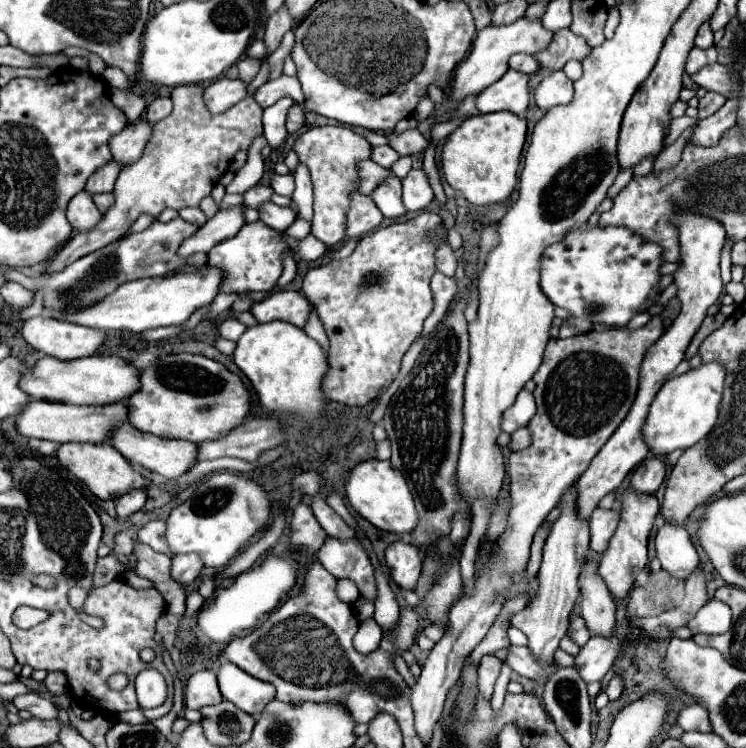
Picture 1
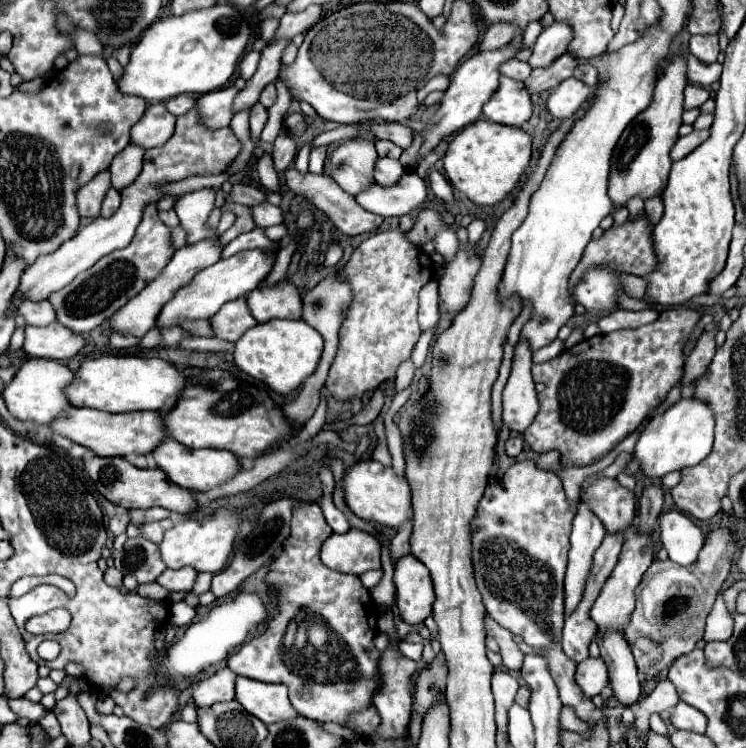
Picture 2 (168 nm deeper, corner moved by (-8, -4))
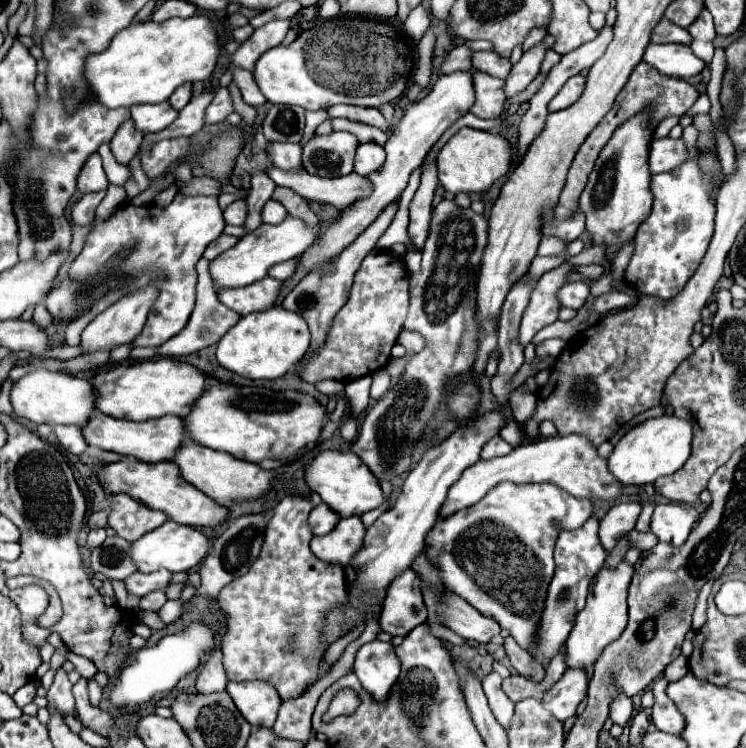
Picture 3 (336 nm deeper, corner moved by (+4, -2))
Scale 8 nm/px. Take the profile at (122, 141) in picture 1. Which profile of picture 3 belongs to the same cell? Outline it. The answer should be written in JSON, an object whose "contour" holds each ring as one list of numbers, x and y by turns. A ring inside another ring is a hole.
{"contour":[[140,103,140,105,134,105,130,111,132,111,134,127,144,135,166,129,176,119,176,113,178,113,178,111,172,111,168,103]]}

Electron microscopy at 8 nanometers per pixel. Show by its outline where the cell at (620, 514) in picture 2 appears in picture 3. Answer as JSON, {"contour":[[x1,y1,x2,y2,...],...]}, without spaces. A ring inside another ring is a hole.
{"contour":[[556,435,550,439,540,439,534,443,520,445,504,457,494,457,490,461,480,459,478,463,464,469,460,479,448,489,448,497,440,509,440,515,448,517,464,507,474,505,476,501,482,499,482,495,488,489,492,489,500,481,512,481,512,483,548,481,578,499,590,501,592,505,612,503,612,501,620,499,620,495,622,495,622,485,616,481,616,477,610,475,606,461,598,457,596,447,592,447,588,441,584,441,582,435,568,435,568,437]]}

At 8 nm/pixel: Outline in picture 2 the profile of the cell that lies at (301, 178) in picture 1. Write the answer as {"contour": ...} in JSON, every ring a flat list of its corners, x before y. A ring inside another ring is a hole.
{"contour":[[322,145,322,147,312,149,312,153,310,153,310,171,312,173,322,173,326,151,328,151,328,145]]}

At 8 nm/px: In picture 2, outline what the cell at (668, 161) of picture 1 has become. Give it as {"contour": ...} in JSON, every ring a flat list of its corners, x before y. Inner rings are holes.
{"contour":[[654,197,654,199,648,199,646,201,646,207,644,207,644,217,646,217,646,221,648,221,648,225,650,227,654,227,658,221,660,221,660,217,662,217,662,199,658,199,658,197]]}

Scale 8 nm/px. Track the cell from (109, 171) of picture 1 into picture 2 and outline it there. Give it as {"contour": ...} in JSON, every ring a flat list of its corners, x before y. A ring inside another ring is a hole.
{"contour":[[128,145,124,151,120,151,110,165,112,187,118,191,128,187,140,175,142,161,144,161,144,149,140,149,140,145]]}

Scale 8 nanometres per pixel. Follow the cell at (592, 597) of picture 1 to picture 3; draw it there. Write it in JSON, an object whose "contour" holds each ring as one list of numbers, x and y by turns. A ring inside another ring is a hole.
{"contour":[[618,693,610,705,610,719,618,725,624,725,632,715,632,699,624,693]]}

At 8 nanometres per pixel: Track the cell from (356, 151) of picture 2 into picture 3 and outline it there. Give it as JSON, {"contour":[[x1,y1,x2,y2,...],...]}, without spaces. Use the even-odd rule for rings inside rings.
{"contour":[[332,131,324,137,312,137,304,145,302,163,310,175,318,177,340,177,352,173,354,155,360,141,356,135,346,131]]}

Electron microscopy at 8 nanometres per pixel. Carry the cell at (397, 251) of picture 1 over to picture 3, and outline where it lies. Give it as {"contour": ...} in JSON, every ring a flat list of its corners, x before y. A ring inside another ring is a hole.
{"contour":[[374,247,356,271,350,299,336,315,324,347,302,369,300,377,312,385,326,379,348,383,382,369,390,361,390,349,396,343,408,315,408,289,410,277,404,259]]}

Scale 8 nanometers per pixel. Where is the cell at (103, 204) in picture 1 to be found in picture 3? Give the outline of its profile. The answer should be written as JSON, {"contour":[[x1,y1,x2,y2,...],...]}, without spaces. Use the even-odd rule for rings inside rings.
{"contour":[[98,191,98,193,88,193,84,195,74,207,72,207,72,221,76,225,88,225,94,219,94,211,98,207,98,203,102,201,102,197,106,195,106,191]]}

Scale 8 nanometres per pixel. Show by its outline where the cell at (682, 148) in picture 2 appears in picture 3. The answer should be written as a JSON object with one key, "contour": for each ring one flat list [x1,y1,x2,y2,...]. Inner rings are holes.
{"contour":[[662,137,652,141,650,149,650,171,652,175,664,173,674,169,686,159,686,143,684,139,672,139,672,137]]}

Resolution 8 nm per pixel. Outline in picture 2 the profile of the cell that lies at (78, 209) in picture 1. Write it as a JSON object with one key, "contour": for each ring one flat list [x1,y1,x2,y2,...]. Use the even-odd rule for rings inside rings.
{"contour":[[102,171,98,173,88,185,84,185,78,191,78,209,82,217,100,217,100,205,106,195,106,191,112,187,110,173]]}

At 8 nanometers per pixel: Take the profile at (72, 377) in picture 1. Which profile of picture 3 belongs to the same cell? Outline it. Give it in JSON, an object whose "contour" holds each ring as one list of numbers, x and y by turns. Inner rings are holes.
{"contour":[[170,357,146,359,146,361,122,361,100,369,94,379,92,387,96,389,96,409,110,417,122,417,132,421,146,421,162,415,178,415,184,417,192,403,200,397,200,391,206,389,208,377,188,365,184,361,174,361],[116,409,140,409,140,411,116,411],[158,409,158,411,154,411]]}

